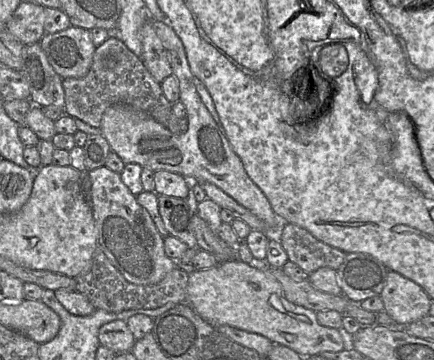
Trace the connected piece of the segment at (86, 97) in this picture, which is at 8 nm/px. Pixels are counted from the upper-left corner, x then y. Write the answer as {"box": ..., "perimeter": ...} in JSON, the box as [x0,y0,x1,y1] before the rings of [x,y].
{"box":[62,37,171,128],"perimeter":[[[109,37],[96,47],[91,68],[86,76],[65,78],[62,86],[65,113],[92,127],[99,128],[105,110],[115,104],[131,106],[147,113],[162,126],[167,126],[171,103],[166,99],[161,85],[151,76],[141,59],[116,37]]]}

